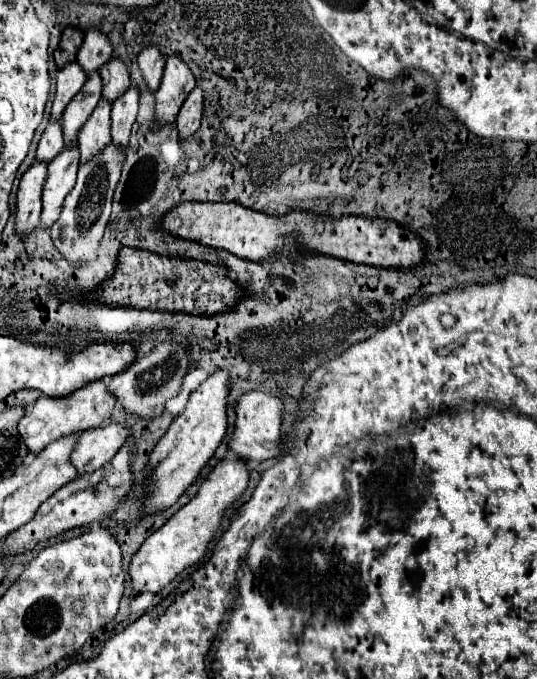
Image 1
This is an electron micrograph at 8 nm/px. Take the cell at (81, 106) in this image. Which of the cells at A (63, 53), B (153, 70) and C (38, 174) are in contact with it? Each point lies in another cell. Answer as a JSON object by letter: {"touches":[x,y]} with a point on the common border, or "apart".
{"A":"apart","B":"apart","C":"apart"}

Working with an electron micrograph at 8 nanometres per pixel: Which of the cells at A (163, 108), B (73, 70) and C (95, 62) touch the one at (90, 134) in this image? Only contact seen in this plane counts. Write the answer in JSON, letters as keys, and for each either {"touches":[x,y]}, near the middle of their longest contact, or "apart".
{"A":"apart","B":"apart","C":"apart"}

